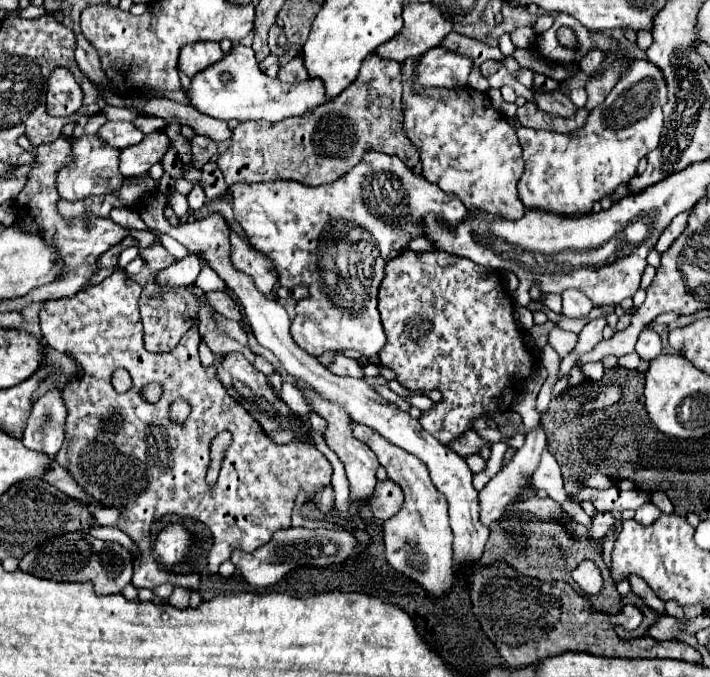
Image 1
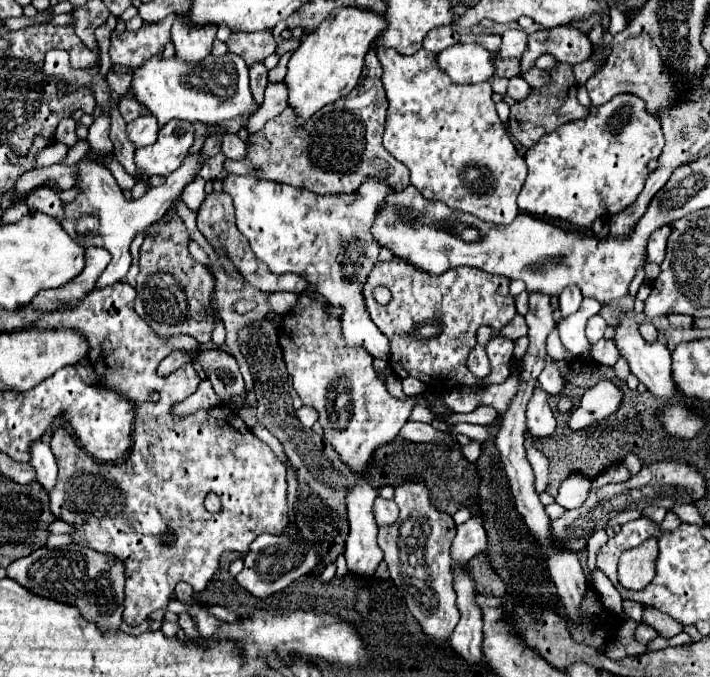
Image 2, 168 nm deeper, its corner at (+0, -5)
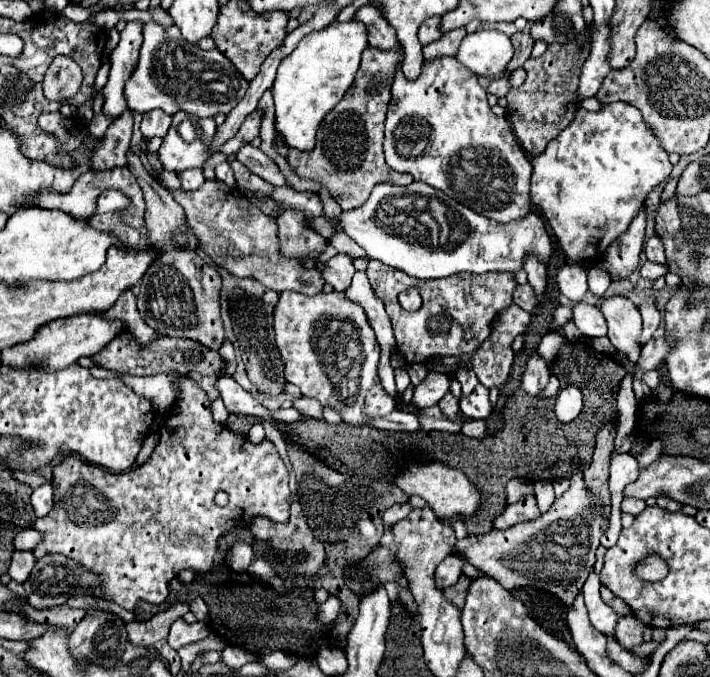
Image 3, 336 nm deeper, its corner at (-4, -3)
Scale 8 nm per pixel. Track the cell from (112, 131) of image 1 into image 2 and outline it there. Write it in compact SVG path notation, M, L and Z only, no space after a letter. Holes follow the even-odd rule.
M139 116L137 120L127 124L127 134L129 134L129 140L137 148L151 146L157 140L159 124L157 124L157 120L153 120L153 116Z

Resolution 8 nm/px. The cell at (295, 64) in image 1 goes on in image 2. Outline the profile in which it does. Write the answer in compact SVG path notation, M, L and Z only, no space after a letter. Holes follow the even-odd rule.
M283 82L269 84L265 90L265 100L259 110L249 118L245 130L247 134L255 134L263 128L263 124L275 116L279 116L287 108L287 88Z

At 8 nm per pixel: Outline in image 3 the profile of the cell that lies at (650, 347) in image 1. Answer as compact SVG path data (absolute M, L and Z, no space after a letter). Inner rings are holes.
M653 300L643 302L643 304L639 306L639 310L641 310L641 316L643 316L643 332L641 332L641 342L645 344L647 340L651 340L651 338L653 338L655 330L659 328L661 314L659 314L659 310L655 308Z

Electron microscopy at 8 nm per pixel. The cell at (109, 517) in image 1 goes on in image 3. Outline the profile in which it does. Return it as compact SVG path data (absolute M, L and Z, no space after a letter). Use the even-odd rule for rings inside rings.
M35 528L23 530L23 532L17 534L17 538L15 538L15 550L35 548L41 540L43 540L43 532L39 532L39 530L35 530Z

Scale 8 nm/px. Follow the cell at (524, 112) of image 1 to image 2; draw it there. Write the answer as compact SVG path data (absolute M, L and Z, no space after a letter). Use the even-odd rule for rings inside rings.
M557 62L555 68L547 70L551 76L551 82L547 82L543 88L533 88L533 92L529 92L529 96L521 102L515 102L511 106L511 114L509 114L509 132L511 136L521 142L525 148L531 148L533 144L537 144L537 140L541 140L545 134L557 130L561 124L567 124L571 120L581 120L589 114L589 108L581 106L575 98L577 94L577 84L573 78L573 66L571 64L563 64Z

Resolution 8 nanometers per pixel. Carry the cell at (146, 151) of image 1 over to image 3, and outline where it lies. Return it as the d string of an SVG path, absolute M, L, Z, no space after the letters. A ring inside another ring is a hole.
M177 112L173 116L173 124L167 132L167 136L163 138L161 148L157 150L159 162L165 166L165 170L171 172L183 172L187 168L203 168L203 164L209 160L209 142L215 134L215 122L211 118L197 118L193 114L185 114L185 112ZM189 118L197 128L199 128L199 136L193 142L185 142L179 132L177 126Z

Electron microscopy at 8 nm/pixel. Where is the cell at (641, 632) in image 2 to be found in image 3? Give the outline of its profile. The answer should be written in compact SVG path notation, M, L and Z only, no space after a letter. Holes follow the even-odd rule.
M619 616L615 626L615 636L623 648L633 648L643 642L643 630L647 626L635 616Z

